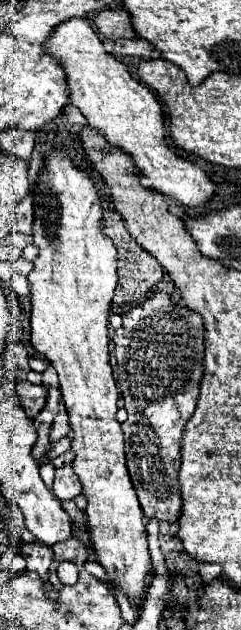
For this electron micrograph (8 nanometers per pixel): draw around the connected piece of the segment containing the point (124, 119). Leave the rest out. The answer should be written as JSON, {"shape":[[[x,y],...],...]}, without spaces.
{"shape":[[[70,19],[58,25],[46,43],[46,51],[54,55],[66,71],[70,101],[80,109],[88,125],[98,129],[112,147],[132,157],[136,169],[142,175],[142,187],[172,197],[184,207],[200,207],[212,199],[216,187],[204,169],[178,157],[168,147],[164,111],[156,95],[150,93],[146,85],[138,83],[122,61],[106,53],[102,41],[86,19]]]}

